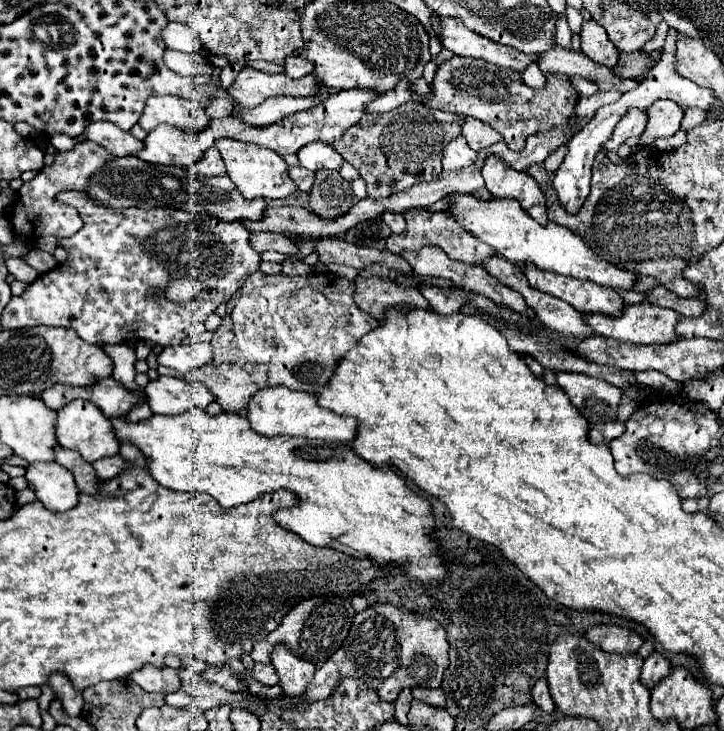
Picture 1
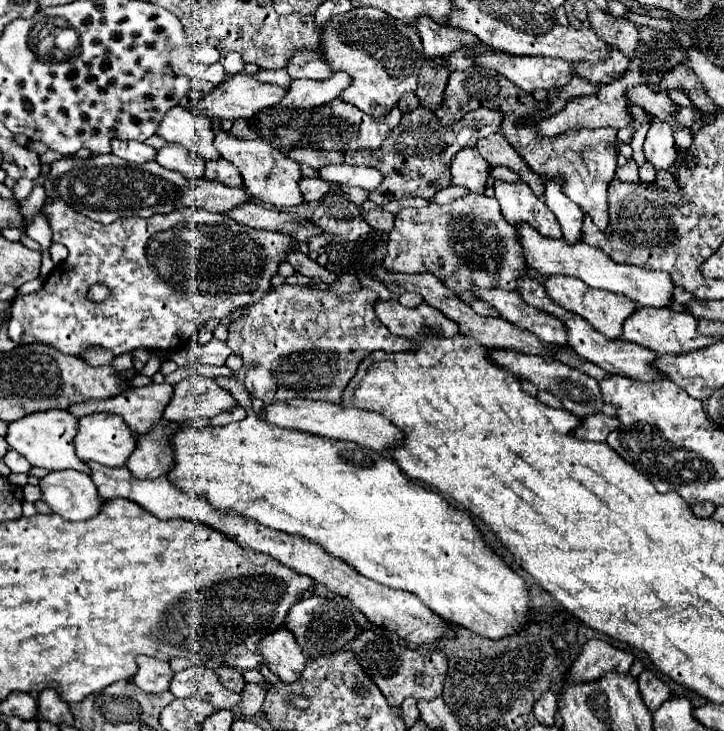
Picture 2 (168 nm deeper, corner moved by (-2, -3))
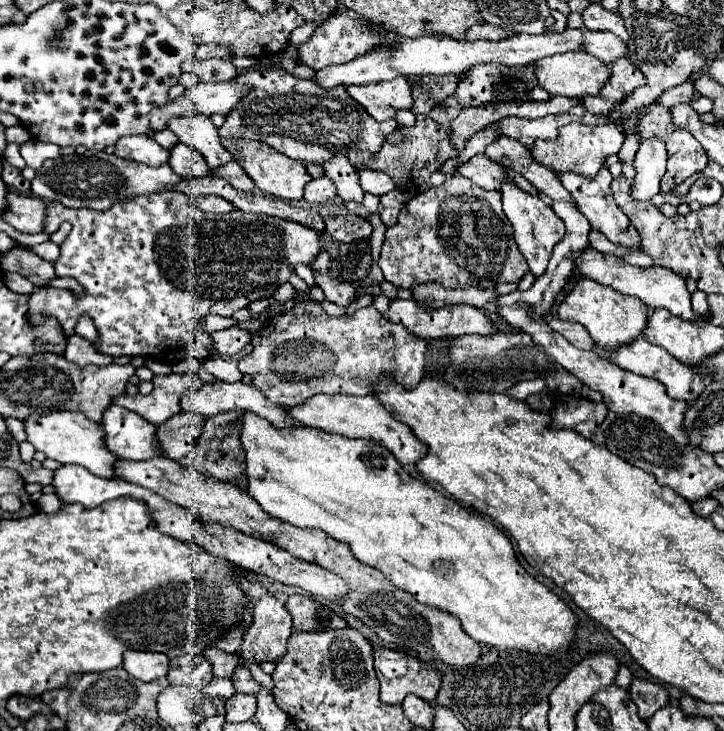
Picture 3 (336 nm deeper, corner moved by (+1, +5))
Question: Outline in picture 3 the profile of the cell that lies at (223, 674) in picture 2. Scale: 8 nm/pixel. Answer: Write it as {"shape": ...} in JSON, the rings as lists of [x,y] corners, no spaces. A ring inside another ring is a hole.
{"shape":[[[239,665],[239,667],[233,671],[231,683],[233,683],[233,687],[235,687],[237,691],[241,691],[241,693],[257,693],[257,691],[259,691],[259,683],[251,677],[249,669],[243,667],[243,665]]]}

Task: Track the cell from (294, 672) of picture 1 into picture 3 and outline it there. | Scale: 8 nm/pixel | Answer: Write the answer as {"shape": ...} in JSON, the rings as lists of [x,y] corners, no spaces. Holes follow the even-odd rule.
{"shape":[[[263,595],[255,603],[253,623],[243,635],[239,655],[241,659],[253,659],[257,663],[277,663],[277,659],[287,651],[291,633],[291,615],[285,605],[271,595]]]}

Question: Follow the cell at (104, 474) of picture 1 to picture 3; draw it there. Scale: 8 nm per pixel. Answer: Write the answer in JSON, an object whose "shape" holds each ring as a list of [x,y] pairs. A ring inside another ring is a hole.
{"shape":[[[181,411],[167,419],[165,423],[157,425],[157,445],[161,449],[161,457],[167,459],[183,459],[189,455],[201,435],[205,417],[197,413],[187,413]]]}

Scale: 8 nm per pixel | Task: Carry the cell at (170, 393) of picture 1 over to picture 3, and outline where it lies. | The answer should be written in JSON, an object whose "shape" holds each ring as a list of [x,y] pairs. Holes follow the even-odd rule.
{"shape":[[[211,381],[211,383],[203,383],[201,389],[195,389],[191,393],[185,393],[181,397],[181,407],[185,411],[191,413],[199,413],[203,417],[213,417],[221,411],[229,411],[229,409],[241,409],[241,411],[251,411],[263,419],[267,419],[269,423],[273,423],[275,427],[293,427],[297,425],[281,405],[269,403],[265,399],[265,395],[261,395],[261,391],[257,391],[255,385],[245,385],[245,383],[225,383],[225,381]]]}

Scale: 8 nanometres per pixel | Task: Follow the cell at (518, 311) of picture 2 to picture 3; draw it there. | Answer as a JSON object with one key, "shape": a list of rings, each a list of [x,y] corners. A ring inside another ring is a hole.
{"shape":[[[549,313],[545,315],[545,321],[549,323],[549,327],[557,333],[561,333],[571,345],[579,347],[579,349],[591,349],[595,343],[589,337],[589,333],[585,331],[585,327],[581,327],[581,323],[573,323],[573,321],[563,321],[557,315]]]}

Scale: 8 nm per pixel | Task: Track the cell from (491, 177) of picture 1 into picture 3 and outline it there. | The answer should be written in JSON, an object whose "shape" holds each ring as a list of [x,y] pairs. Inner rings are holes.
{"shape":[[[505,181],[501,187],[501,195],[503,195],[503,211],[509,217],[511,225],[513,225],[513,235],[515,241],[523,253],[523,257],[529,263],[529,271],[539,277],[545,273],[545,267],[549,263],[551,251],[553,247],[563,239],[565,235],[565,225],[561,223],[561,219],[555,215],[555,211],[545,205],[539,197],[525,193],[523,189],[519,189],[515,183]]]}

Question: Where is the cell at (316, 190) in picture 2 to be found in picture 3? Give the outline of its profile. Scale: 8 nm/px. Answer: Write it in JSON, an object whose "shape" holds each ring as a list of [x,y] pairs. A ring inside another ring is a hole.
{"shape":[[[319,177],[319,179],[311,179],[305,185],[305,201],[307,203],[325,203],[329,199],[335,199],[335,185],[331,183],[329,177]]]}

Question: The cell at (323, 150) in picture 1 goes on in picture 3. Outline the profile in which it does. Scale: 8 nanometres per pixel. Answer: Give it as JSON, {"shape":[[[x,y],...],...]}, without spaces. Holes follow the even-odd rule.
{"shape":[[[357,169],[359,173],[359,183],[363,187],[363,191],[369,191],[373,195],[383,195],[391,189],[397,189],[393,179],[389,179],[389,175],[381,173],[381,171],[369,171],[369,169]]]}

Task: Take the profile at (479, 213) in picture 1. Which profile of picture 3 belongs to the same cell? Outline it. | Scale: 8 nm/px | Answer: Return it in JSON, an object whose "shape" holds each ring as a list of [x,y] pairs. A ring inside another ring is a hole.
{"shape":[[[585,247],[579,255],[573,255],[575,267],[577,271],[587,277],[593,279],[601,285],[613,287],[615,291],[623,293],[623,295],[633,295],[639,297],[647,307],[655,309],[655,307],[663,307],[667,311],[671,311],[673,315],[679,315],[681,319],[697,319],[697,315],[691,309],[691,293],[685,289],[685,281],[681,275],[677,275],[675,271],[669,271],[667,267],[637,267],[637,265],[629,265],[625,263],[621,257],[611,255],[611,253],[599,253],[591,247]]]}

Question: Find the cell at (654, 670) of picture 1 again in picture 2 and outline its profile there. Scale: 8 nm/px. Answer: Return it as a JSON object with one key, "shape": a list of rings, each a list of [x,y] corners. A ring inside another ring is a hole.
{"shape":[[[642,671],[642,675],[636,679],[640,695],[650,711],[656,711],[664,701],[670,699],[670,689],[664,681],[660,681],[652,671]]]}

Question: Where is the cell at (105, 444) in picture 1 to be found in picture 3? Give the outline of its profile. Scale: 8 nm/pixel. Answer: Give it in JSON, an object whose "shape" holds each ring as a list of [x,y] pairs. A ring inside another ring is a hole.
{"shape":[[[111,405],[101,419],[105,431],[105,447],[119,459],[151,459],[159,455],[155,439],[155,425],[147,423],[133,411]]]}

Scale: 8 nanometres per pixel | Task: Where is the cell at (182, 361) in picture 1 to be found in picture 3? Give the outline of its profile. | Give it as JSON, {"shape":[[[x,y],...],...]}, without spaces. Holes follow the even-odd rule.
{"shape":[[[229,327],[229,329],[223,329],[223,331],[215,331],[211,337],[213,337],[215,353],[221,355],[221,357],[235,355],[249,343],[249,333],[245,329],[239,329],[239,327]]]}

